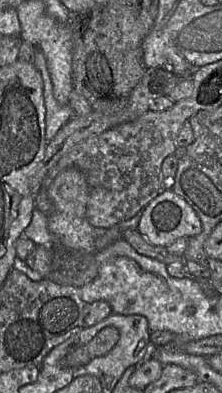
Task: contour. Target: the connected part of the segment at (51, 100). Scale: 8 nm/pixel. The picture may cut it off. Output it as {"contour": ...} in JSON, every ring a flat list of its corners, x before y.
{"contour":[[35,49,34,63,43,80,43,96,45,104,45,137,49,142,59,129,75,116,74,110,69,104,60,104,53,93,53,84,47,68,46,58,43,52]]}

